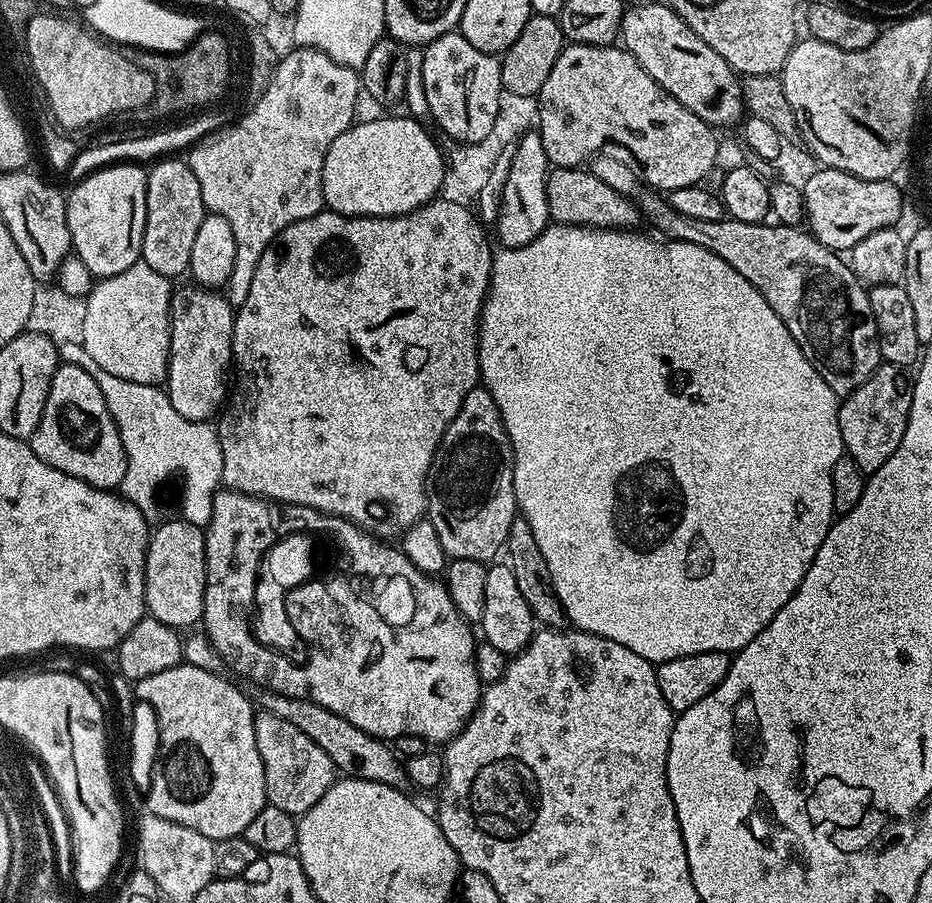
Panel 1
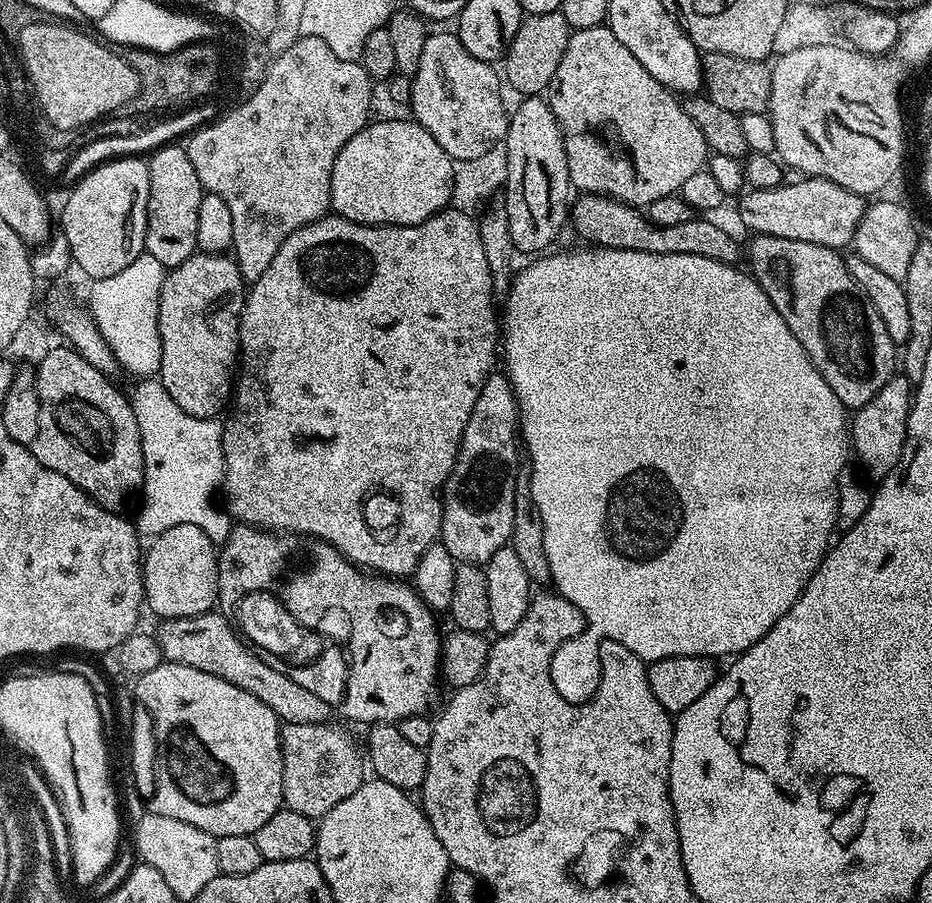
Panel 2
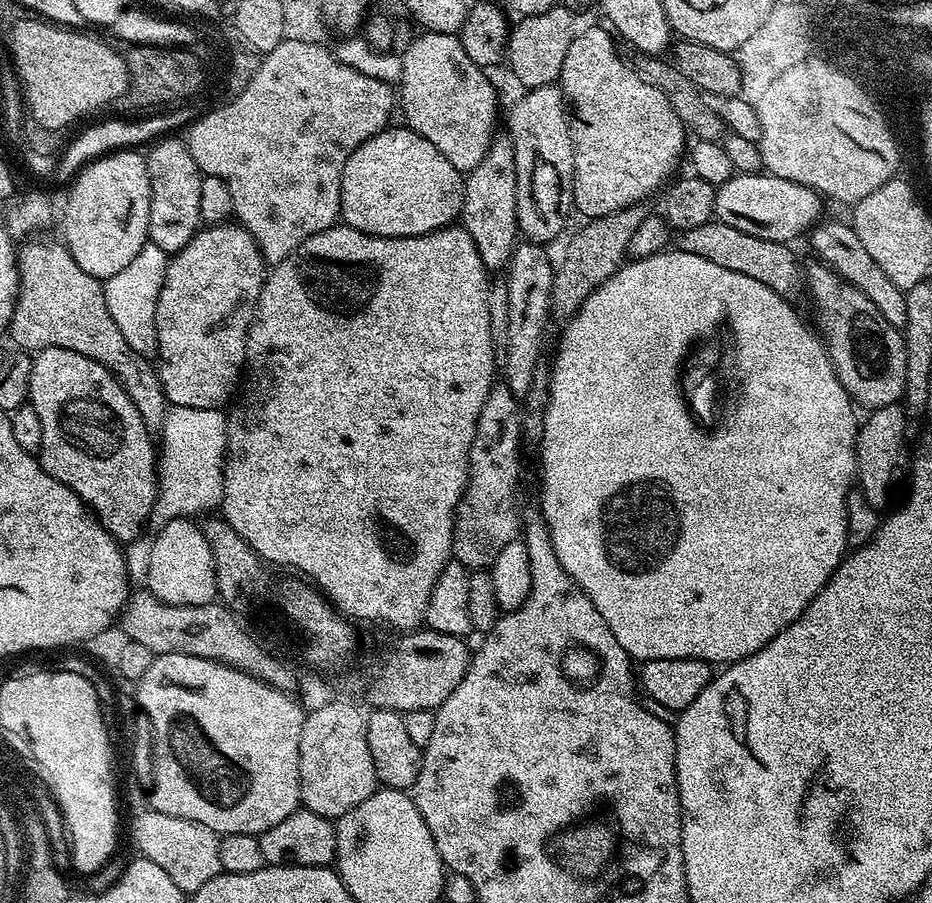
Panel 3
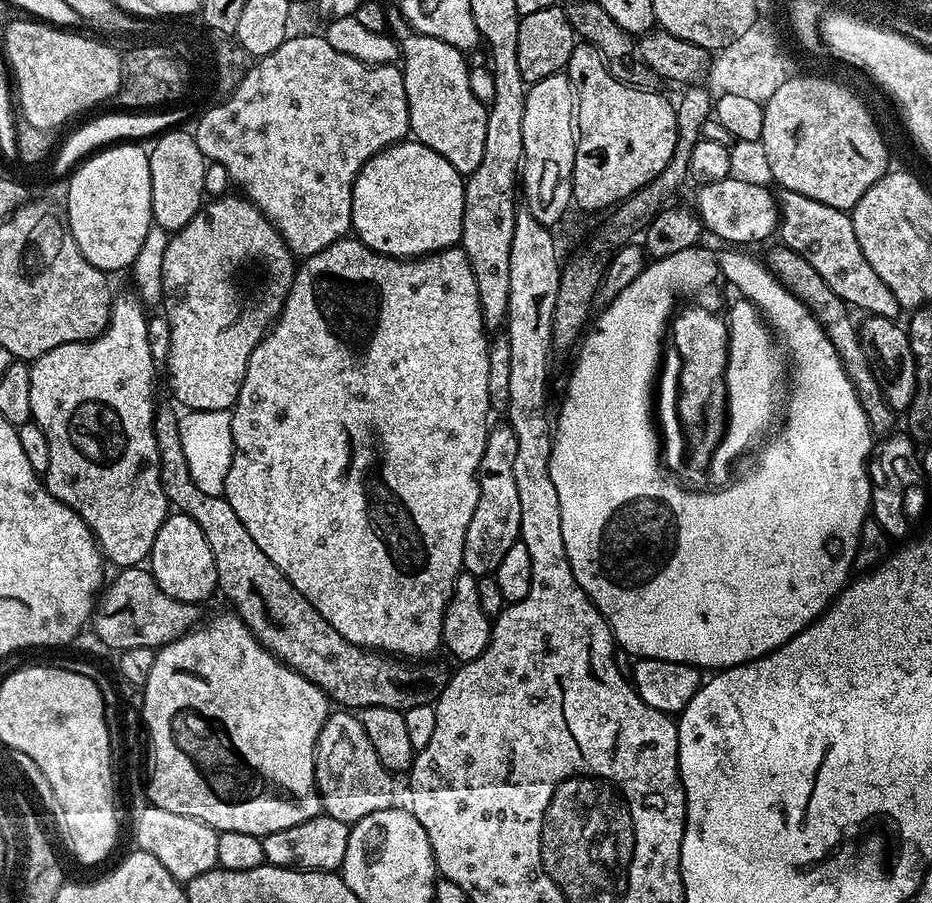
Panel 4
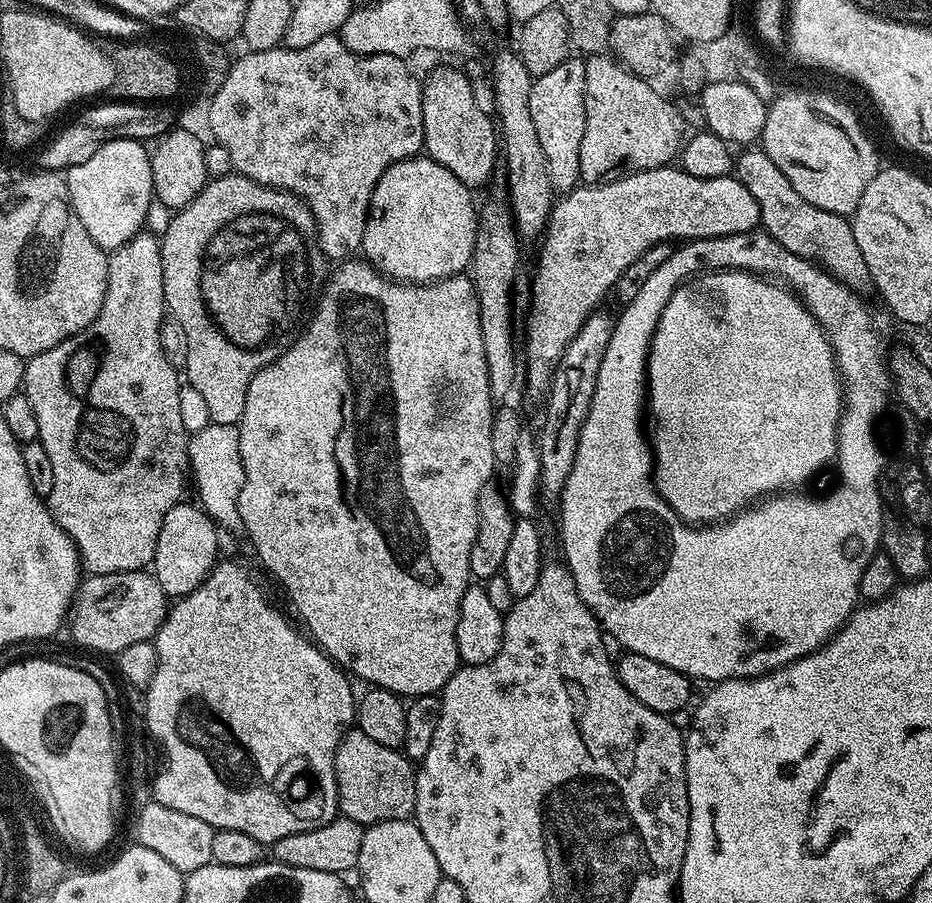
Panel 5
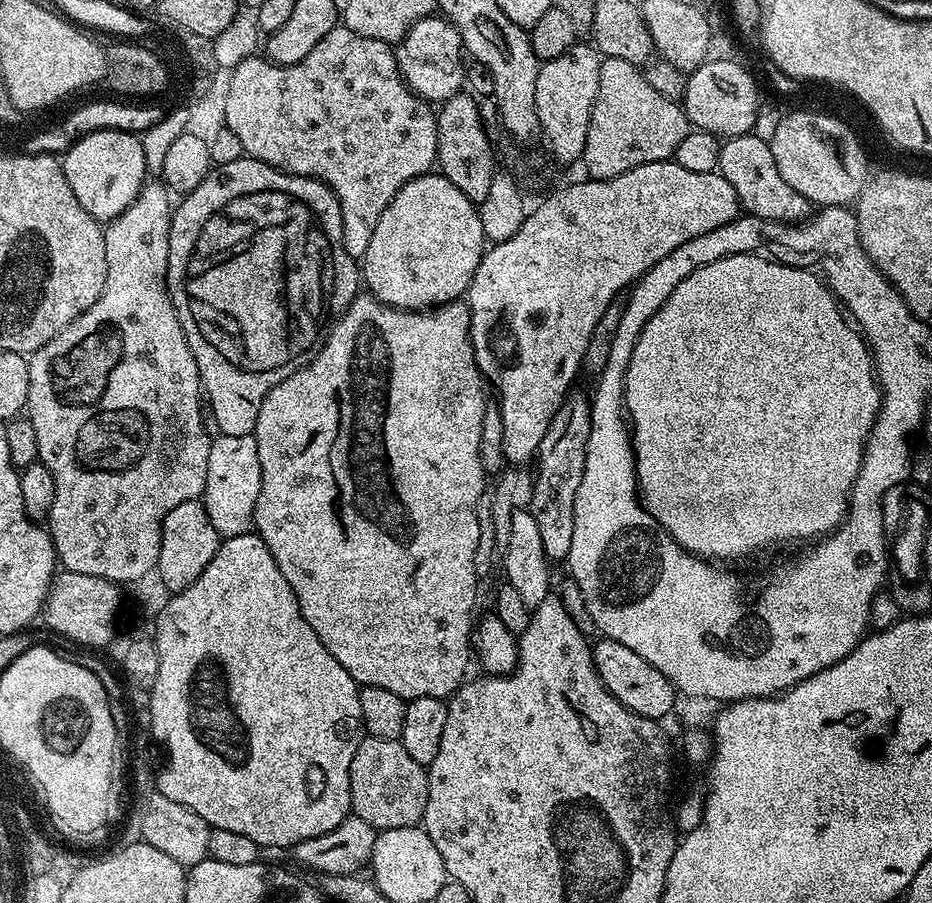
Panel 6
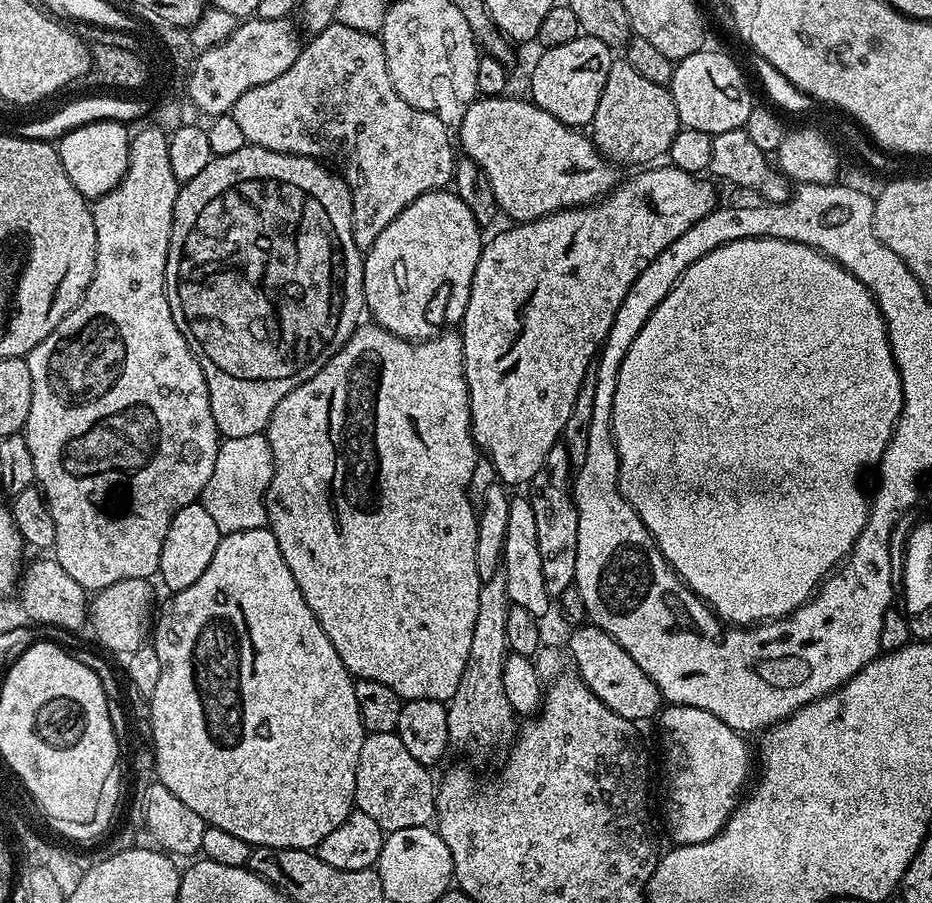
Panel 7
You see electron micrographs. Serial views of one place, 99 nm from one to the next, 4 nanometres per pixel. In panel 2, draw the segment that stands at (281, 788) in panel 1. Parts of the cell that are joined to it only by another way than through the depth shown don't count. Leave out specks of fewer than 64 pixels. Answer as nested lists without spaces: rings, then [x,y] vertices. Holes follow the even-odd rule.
[[[335,723],[327,724],[284,724],[280,730],[280,749],[282,750],[282,794],[283,807],[294,810],[298,814],[306,814],[319,818],[334,810],[342,798],[350,798],[354,790],[363,786],[366,779],[366,760],[362,748],[352,741],[348,732],[335,728]]]

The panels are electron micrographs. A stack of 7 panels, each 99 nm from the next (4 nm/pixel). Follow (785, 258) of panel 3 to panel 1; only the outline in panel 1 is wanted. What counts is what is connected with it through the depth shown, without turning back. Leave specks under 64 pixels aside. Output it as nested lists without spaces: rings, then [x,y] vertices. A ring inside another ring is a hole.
[[[560,167],[549,171],[547,204],[549,219],[559,224],[630,230],[637,227],[637,223],[642,220],[633,201],[607,186],[591,169],[583,167]]]

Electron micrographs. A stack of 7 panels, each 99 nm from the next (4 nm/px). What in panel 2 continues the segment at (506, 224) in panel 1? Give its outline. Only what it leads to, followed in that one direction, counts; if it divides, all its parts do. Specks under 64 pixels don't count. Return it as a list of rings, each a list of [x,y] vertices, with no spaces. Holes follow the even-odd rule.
[[[540,96],[521,99],[520,105],[511,113],[502,147],[508,154],[508,178],[502,195],[509,214],[510,238],[517,253],[543,253],[553,247],[551,244],[555,242],[560,227],[570,216],[564,135],[547,99]]]

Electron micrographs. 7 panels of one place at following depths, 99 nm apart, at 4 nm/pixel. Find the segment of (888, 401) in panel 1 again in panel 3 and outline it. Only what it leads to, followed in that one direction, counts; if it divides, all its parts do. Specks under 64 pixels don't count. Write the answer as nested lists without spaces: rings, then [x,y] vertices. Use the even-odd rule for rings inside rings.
[[[891,404],[871,409],[863,417],[856,434],[856,475],[859,491],[864,493],[866,502],[878,510],[893,507],[892,491],[900,484],[900,479],[910,472],[910,444],[908,448],[908,428],[910,423],[900,404]]]

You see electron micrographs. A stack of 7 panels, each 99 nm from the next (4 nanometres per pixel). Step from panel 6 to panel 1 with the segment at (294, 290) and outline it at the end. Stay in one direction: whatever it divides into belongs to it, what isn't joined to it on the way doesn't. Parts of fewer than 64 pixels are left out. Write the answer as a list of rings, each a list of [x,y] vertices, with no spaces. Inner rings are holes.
[[[177,287],[172,293],[166,391],[170,406],[182,418],[208,422],[221,411],[230,392],[234,309],[223,291],[191,287]]]

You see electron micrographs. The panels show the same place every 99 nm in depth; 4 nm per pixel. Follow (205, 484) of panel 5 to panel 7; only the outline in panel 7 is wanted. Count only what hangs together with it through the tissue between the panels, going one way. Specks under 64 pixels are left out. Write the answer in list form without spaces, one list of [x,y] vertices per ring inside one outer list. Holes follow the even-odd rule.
[[[267,435],[230,438],[221,443],[214,462],[214,474],[206,482],[202,502],[221,534],[263,528],[268,522],[268,487],[272,481],[272,451]]]

